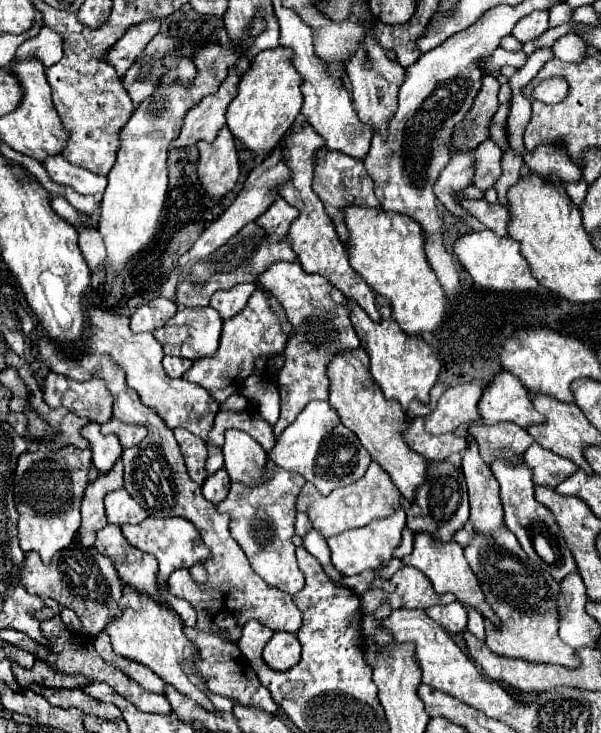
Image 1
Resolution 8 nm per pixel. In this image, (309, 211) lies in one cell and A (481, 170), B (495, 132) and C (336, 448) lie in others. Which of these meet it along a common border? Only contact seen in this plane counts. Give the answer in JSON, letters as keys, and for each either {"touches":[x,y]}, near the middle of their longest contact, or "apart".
{"A":"apart","B":"apart","C":"apart"}

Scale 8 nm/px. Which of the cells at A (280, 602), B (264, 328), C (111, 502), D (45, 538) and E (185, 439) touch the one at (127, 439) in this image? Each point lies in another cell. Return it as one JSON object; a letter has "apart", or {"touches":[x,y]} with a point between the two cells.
{"A":{"touches":[133,424]},"B":"apart","C":"apart","D":"apart","E":"apart"}

